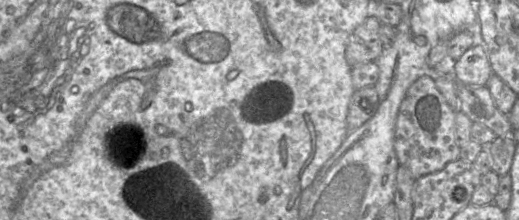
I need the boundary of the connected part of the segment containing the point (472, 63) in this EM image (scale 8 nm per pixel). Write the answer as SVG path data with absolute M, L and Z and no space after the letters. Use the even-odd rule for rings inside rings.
M486 45L472 46L454 63L455 79L466 85L486 86L492 74Z

